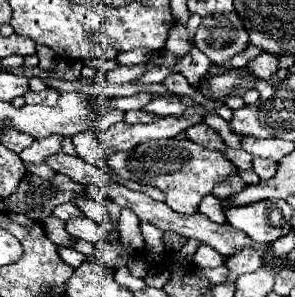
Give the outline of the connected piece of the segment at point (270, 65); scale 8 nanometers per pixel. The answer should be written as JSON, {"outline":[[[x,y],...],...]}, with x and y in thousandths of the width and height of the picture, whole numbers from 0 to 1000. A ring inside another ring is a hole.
{"outline":[[[881,178],[881,192],[861,205],[861,239],[881,239],[888,266],[922,266],[942,232],[942,199],[908,178]]]}

